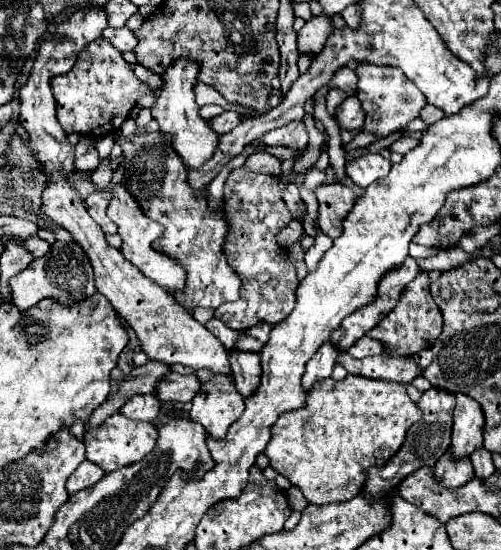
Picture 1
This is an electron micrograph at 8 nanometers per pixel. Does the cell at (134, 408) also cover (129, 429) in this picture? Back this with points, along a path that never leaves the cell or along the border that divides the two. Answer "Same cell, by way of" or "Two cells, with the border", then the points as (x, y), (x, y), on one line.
Two cells, with the border (120, 411), (120, 414), (127, 416), (128, 418), (130, 418), (130, 420), (152, 423)

